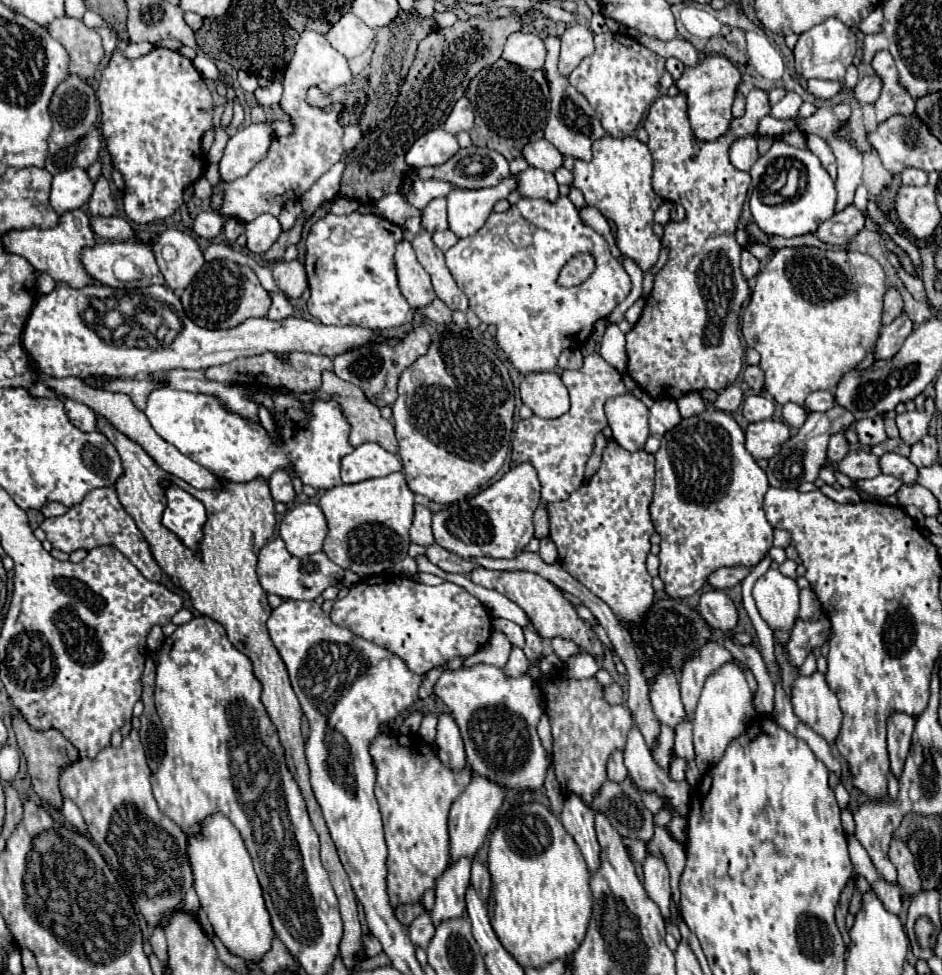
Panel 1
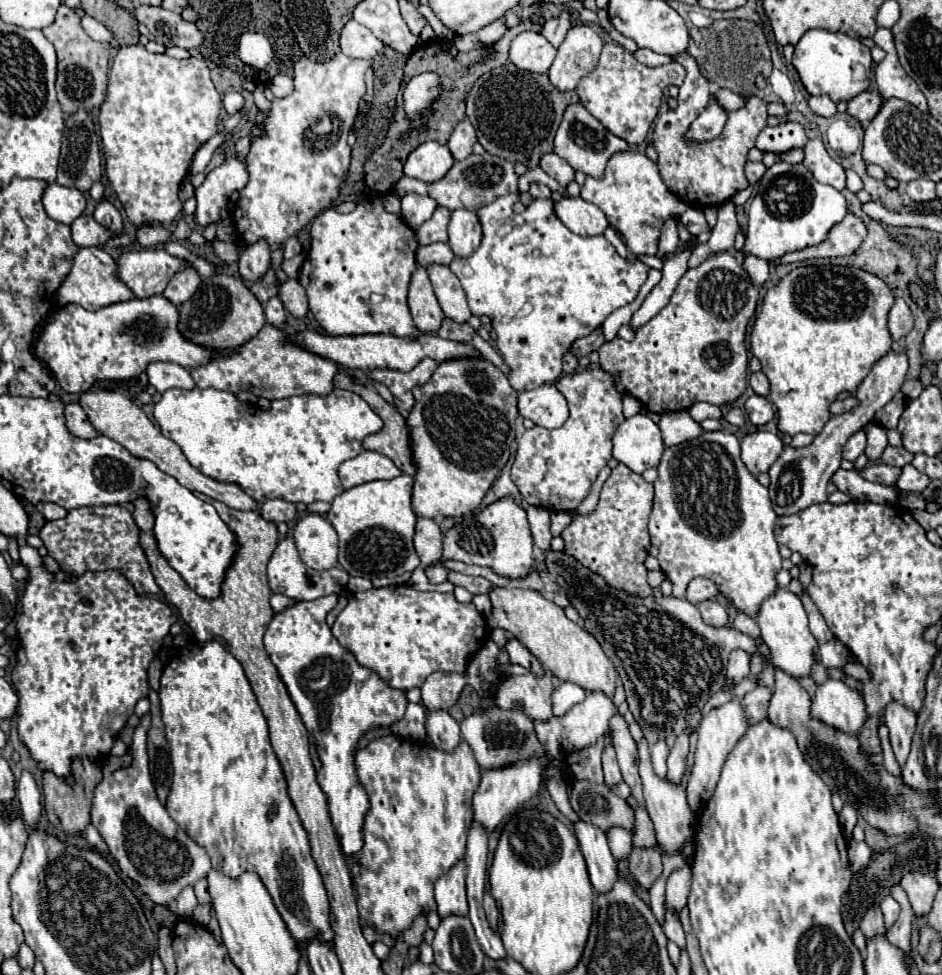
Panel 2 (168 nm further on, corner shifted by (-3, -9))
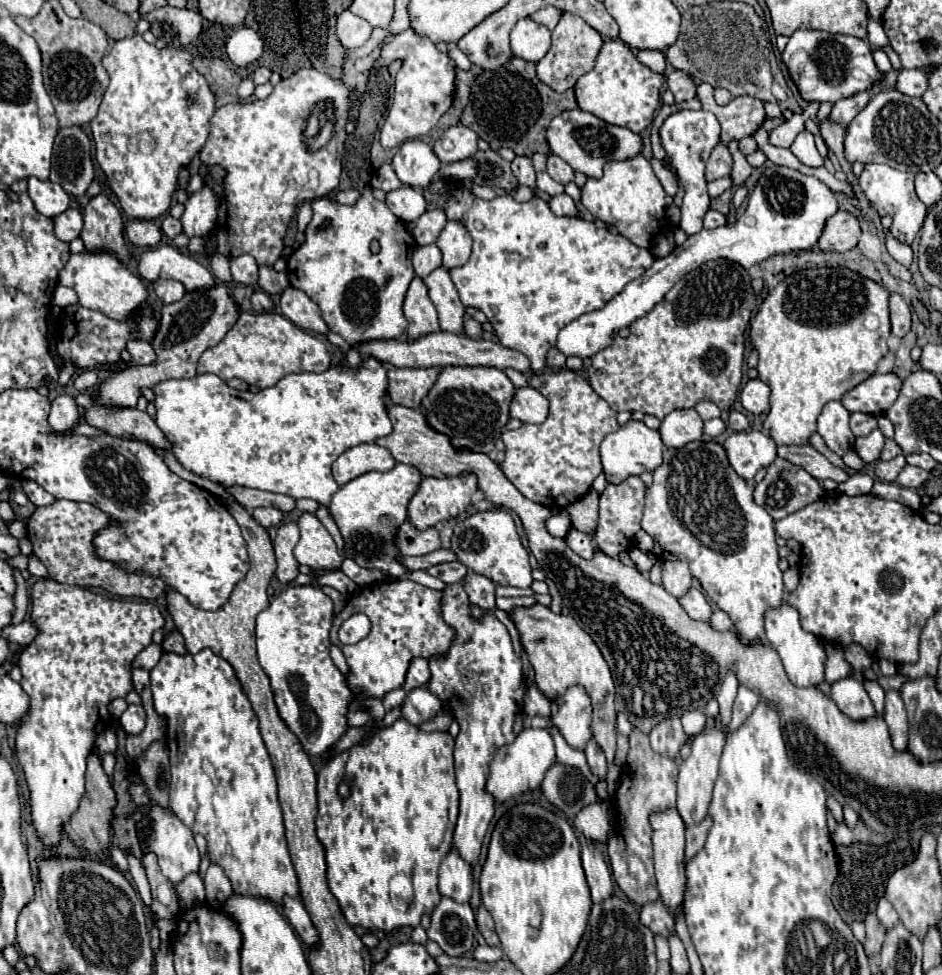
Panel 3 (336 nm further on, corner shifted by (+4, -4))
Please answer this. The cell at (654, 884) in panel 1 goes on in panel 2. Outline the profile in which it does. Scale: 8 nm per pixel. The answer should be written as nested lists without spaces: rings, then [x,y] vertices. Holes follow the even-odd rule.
[[[665,908],[665,922],[663,922],[663,932],[669,940],[673,940],[679,948],[685,948],[685,934],[683,934],[683,928],[681,928],[681,922],[675,914],[675,910],[671,908]]]

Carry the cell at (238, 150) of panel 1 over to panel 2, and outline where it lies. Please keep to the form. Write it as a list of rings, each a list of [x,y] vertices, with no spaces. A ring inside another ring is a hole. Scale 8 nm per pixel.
[[[237,154],[227,158],[221,166],[213,168],[205,176],[205,182],[195,190],[197,198],[195,222],[207,226],[219,220],[219,212],[225,208],[229,196],[237,190],[243,190],[247,180],[249,180],[247,164]]]

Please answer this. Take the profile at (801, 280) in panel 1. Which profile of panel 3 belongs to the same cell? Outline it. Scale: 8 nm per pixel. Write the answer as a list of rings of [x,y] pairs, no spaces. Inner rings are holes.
[[[822,267],[822,269],[808,269],[808,271],[800,271],[794,273],[790,277],[786,277],[784,281],[780,281],[776,285],[774,291],[768,293],[768,297],[764,299],[764,303],[760,305],[760,311],[756,313],[756,317],[750,323],[750,337],[752,337],[752,345],[758,349],[760,353],[760,363],[758,363],[758,373],[760,379],[764,383],[770,385],[772,395],[770,395],[770,413],[764,419],[764,429],[766,433],[776,441],[776,445],[810,445],[810,437],[816,433],[816,419],[822,413],[822,407],[826,405],[826,401],[840,401],[844,397],[844,393],[848,393],[850,389],[854,389],[858,383],[862,383],[864,379],[868,379],[870,375],[876,373],[876,365],[878,361],[886,355],[888,345],[886,339],[890,337],[890,319],[888,319],[888,291],[884,291],[884,287],[880,287],[878,283],[872,283],[870,279],[864,279],[860,275],[856,275],[856,271],[848,271],[848,269],[830,269],[830,267]]]

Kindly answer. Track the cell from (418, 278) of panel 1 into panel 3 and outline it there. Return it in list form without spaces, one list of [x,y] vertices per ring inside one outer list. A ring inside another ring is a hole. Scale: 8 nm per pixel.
[[[414,277],[414,281],[408,287],[406,299],[404,299],[404,317],[408,319],[408,337],[418,339],[428,333],[440,331],[436,309],[428,297],[428,289],[420,277]]]

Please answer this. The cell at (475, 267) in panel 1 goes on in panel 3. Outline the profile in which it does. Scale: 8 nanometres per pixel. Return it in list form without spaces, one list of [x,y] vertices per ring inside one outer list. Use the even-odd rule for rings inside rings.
[[[450,179],[448,187],[450,191],[444,203],[444,213],[456,221],[462,221],[474,239],[470,261],[450,271],[460,301],[466,307],[480,309],[492,323],[500,343],[528,355],[534,371],[542,371],[546,367],[546,353],[554,347],[556,335],[564,325],[584,313],[602,309],[656,259],[650,249],[636,247],[632,241],[610,229],[598,229],[592,221],[584,221],[580,217],[556,217],[550,211],[548,201],[542,197],[532,197],[526,203],[518,203],[512,195],[500,195],[492,201],[484,201],[466,189],[462,181]]]

